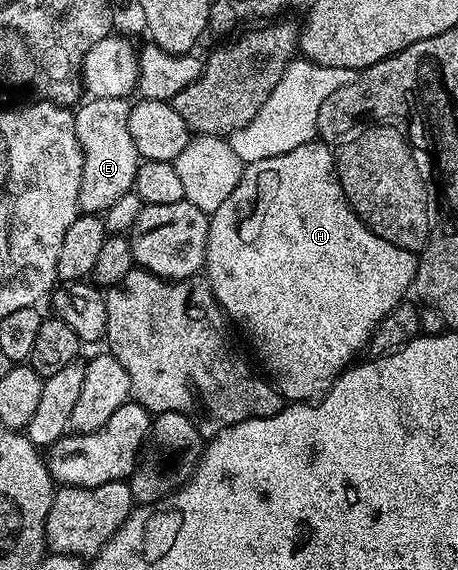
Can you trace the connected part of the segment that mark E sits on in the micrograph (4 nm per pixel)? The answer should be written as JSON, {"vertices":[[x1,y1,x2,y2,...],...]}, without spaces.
{"vertices":[[92,97,87,101,81,102,72,116,74,133,84,158,80,182,80,209,84,213,107,213,110,205,118,201,118,197,129,194,133,188,136,169,142,160,134,149,134,141,128,132,129,100]]}

